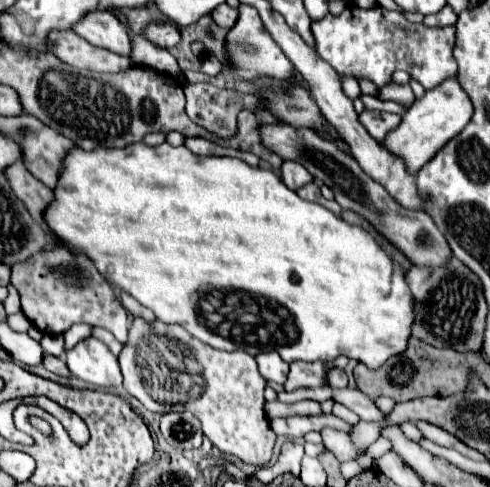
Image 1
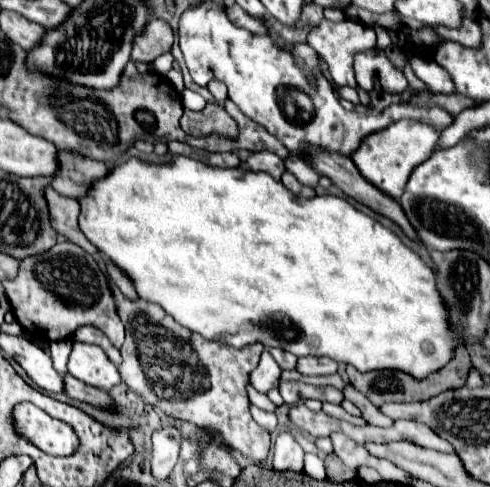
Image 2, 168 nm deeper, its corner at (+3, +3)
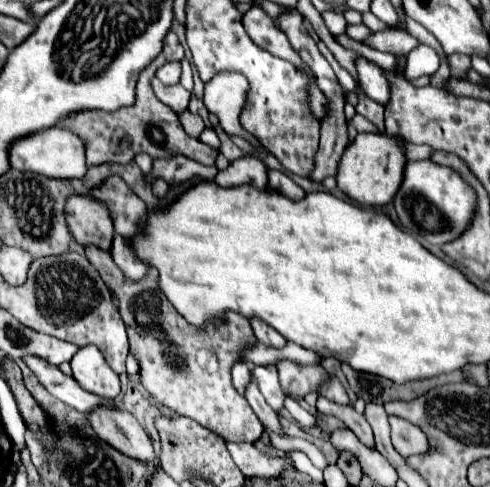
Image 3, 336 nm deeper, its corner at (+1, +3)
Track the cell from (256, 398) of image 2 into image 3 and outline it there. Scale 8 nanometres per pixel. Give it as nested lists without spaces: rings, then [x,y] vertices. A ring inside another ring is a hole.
[[[235,362],[233,368],[231,368],[231,374],[233,374],[233,386],[239,394],[245,394],[245,386],[249,384],[251,380],[251,370],[245,362]]]

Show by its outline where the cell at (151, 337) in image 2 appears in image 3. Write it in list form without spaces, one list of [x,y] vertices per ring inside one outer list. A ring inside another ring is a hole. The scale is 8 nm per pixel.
[[[85,246],[85,256],[95,266],[101,280],[119,298],[119,312],[127,326],[131,352],[141,362],[141,384],[153,394],[153,398],[181,416],[193,418],[227,442],[255,444],[263,436],[263,426],[247,400],[231,384],[231,364],[241,360],[241,348],[255,342],[245,316],[231,312],[231,318],[223,324],[197,328],[165,298],[157,284],[159,274],[155,268],[149,268],[141,280],[131,282],[113,262],[111,250]]]

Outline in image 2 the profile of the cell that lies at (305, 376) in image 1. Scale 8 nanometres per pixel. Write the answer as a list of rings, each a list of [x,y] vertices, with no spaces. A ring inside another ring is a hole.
[[[271,348],[269,352],[275,356],[277,364],[279,364],[283,370],[295,370],[295,368],[297,368],[297,356],[293,356],[293,354],[289,354],[289,352],[275,350],[275,348]]]

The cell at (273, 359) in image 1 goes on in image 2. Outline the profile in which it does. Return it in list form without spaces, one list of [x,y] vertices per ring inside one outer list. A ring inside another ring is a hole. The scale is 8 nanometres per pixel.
[[[263,350],[259,366],[251,372],[253,388],[259,392],[267,392],[267,390],[279,386],[279,378],[281,378],[281,368],[275,364],[273,356],[267,350]]]

